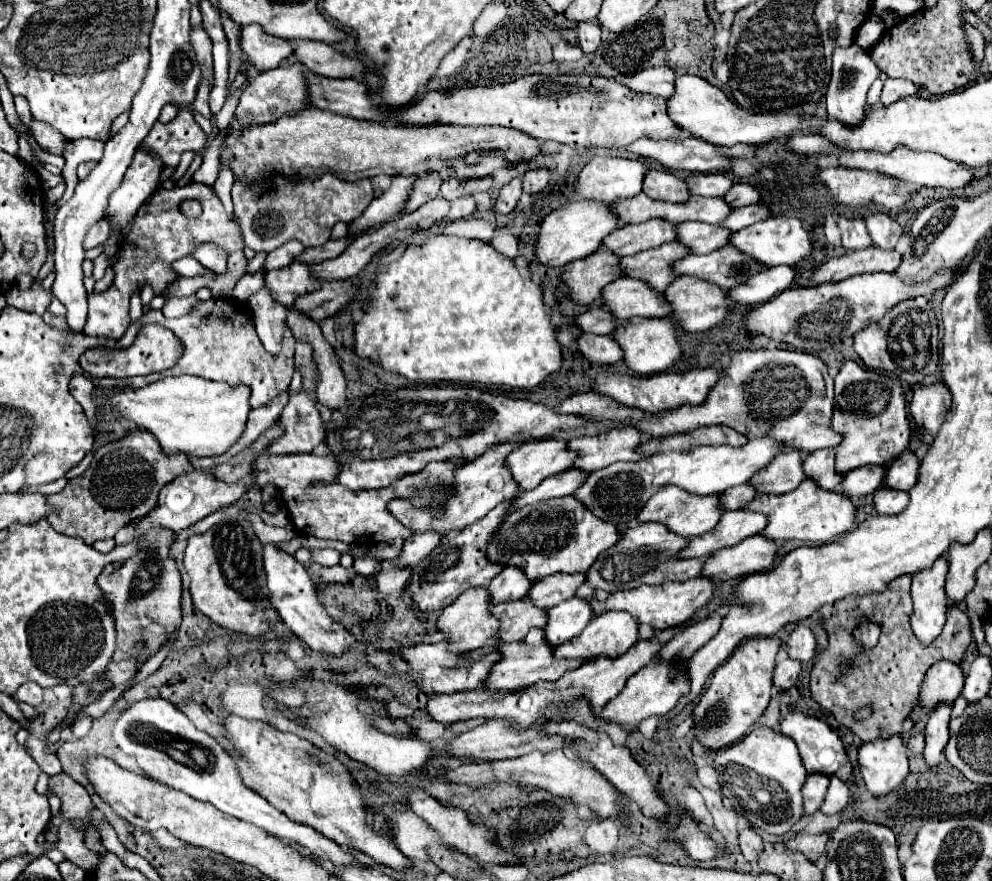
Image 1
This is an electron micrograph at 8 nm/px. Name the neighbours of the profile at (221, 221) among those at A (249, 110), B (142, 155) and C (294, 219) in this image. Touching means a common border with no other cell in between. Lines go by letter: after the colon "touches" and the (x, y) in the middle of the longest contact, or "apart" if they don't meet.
A: apart
B: touches (143, 204)
C: touches (240, 228)

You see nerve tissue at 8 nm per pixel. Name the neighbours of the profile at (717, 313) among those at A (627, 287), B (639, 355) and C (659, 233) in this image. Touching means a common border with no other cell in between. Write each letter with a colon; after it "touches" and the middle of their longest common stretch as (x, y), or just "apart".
A: touches (667, 302)
B: touches (673, 323)
C: apart

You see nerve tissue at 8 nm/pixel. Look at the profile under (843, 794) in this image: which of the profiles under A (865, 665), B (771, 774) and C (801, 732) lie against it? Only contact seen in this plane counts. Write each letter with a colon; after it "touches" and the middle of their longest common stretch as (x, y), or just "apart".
A: apart
B: apart
C: touches (843, 780)

